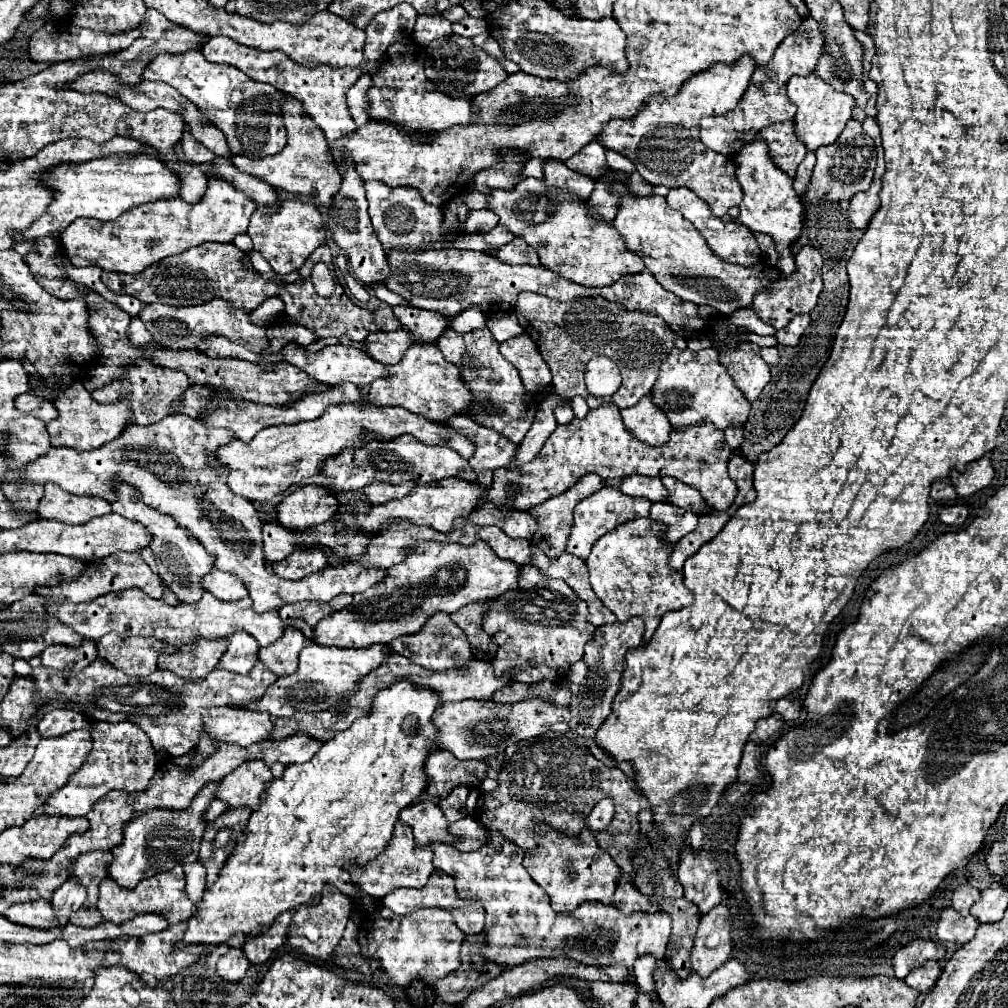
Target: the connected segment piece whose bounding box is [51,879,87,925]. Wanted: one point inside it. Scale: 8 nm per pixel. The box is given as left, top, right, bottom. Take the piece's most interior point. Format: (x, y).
(70, 896)

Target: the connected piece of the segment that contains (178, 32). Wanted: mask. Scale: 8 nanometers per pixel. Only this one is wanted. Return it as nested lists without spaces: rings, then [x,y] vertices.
[[[149,9],[145,21],[141,25],[141,37],[137,39],[135,47],[139,47],[139,81],[143,69],[163,53],[185,53],[189,49],[201,49],[207,35],[187,31],[177,23],[171,23],[161,13]]]

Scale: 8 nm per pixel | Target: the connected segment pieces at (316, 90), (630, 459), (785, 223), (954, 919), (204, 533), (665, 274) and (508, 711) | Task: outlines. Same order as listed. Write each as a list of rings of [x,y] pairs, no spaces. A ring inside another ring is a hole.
[[[225,37],[207,39],[201,53],[211,63],[233,65],[239,71],[243,71],[247,77],[257,79],[261,83],[269,83],[277,87],[279,91],[285,91],[293,95],[295,99],[301,99],[305,111],[309,111],[309,117],[313,119],[313,123],[321,127],[329,145],[337,143],[337,139],[345,135],[353,135],[353,131],[357,129],[357,125],[351,119],[345,93],[349,89],[347,85],[353,85],[361,77],[363,71],[359,71],[359,67],[353,67],[353,69],[351,67],[297,67],[297,63],[293,63],[293,59],[289,59],[281,51],[257,51],[255,47],[245,47]]]
[[[605,403],[597,409],[589,409],[587,417],[573,419],[567,425],[557,425],[557,429],[545,441],[537,459],[527,465],[511,469],[497,469],[493,475],[493,485],[487,493],[487,499],[497,507],[511,507],[527,511],[549,497],[555,497],[567,491],[579,477],[587,473],[599,475],[603,481],[613,477],[627,475],[645,475],[645,477],[675,477],[683,483],[701,491],[703,499],[723,511],[733,503],[737,495],[737,485],[727,475],[727,461],[731,457],[731,449],[725,443],[723,431],[713,427],[713,423],[701,423],[697,427],[685,427],[685,431],[673,429],[667,443],[661,447],[649,447],[641,443],[637,437],[623,427],[619,409]],[[507,485],[519,485],[519,493],[509,499]]]
[[[753,139],[737,151],[735,171],[737,171],[737,181],[745,193],[745,197],[739,205],[741,213],[739,213],[737,221],[747,225],[753,231],[761,231],[761,233],[771,235],[777,243],[777,251],[781,257],[779,269],[787,275],[793,273],[795,259],[791,257],[789,247],[801,235],[801,225],[803,225],[801,197],[793,191],[793,179],[773,163],[769,149],[767,149],[767,143],[761,139]]]
[[[953,907],[943,909],[943,913],[937,921],[937,939],[957,943],[957,945],[965,945],[967,941],[971,941],[975,937],[977,925],[979,923],[977,923],[977,919],[973,919],[973,915],[963,917]]]
[[[167,415],[153,425],[129,425],[117,439],[93,451],[77,453],[67,447],[51,447],[33,463],[23,465],[23,475],[29,483],[45,485],[51,481],[71,495],[93,495],[109,499],[111,503],[115,501],[111,481],[135,485],[147,505],[173,515],[181,527],[187,527],[201,545],[215,555],[215,569],[233,573],[245,583],[257,613],[279,611],[283,605],[301,601],[327,603],[339,593],[363,593],[385,577],[385,569],[365,569],[359,563],[327,565],[325,571],[307,575],[301,581],[285,581],[275,575],[265,563],[259,511],[253,503],[229,491],[225,483],[229,467],[215,463],[217,449],[235,439],[231,431],[203,427],[189,415]]]
[[[609,181],[609,187],[621,195],[621,207],[615,217],[615,229],[625,237],[631,251],[639,253],[653,277],[679,299],[695,305],[711,305],[723,315],[749,307],[753,295],[769,287],[771,279],[761,265],[745,267],[721,261],[711,253],[705,239],[695,231],[679,211],[671,209],[661,195],[633,195],[623,181]]]
[[[537,697],[519,703],[495,703],[495,701],[459,701],[443,703],[433,715],[433,723],[439,727],[437,745],[451,751],[457,759],[487,759],[489,755],[503,753],[511,743],[531,739],[547,731],[569,731],[569,707],[561,707]]]

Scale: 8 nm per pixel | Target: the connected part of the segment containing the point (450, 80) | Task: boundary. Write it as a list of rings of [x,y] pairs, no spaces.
[[[453,35],[453,37],[435,39],[433,43],[427,45],[427,49],[425,49],[425,75],[429,81],[433,81],[449,97],[471,99],[473,95],[489,91],[489,89],[497,87],[501,81],[505,81],[507,71],[501,67],[501,63],[497,59],[489,57],[483,49],[475,47],[471,39]]]

